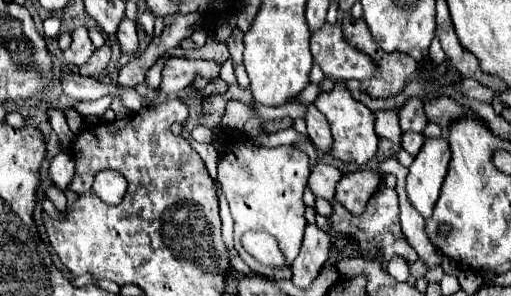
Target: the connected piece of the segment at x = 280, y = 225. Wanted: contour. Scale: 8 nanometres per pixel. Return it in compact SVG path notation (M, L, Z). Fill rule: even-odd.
M234 137L226 139L226 149L218 157L218 181L224 189L224 195L230 203L234 217L234 247L242 261L258 273L280 275L274 267L264 267L248 255L240 243L240 237L246 231L266 231L276 237L288 265L296 259L306 227L304 219L304 201L302 193L310 177L310 163L304 151L296 147L260 147L254 143L244 143Z

